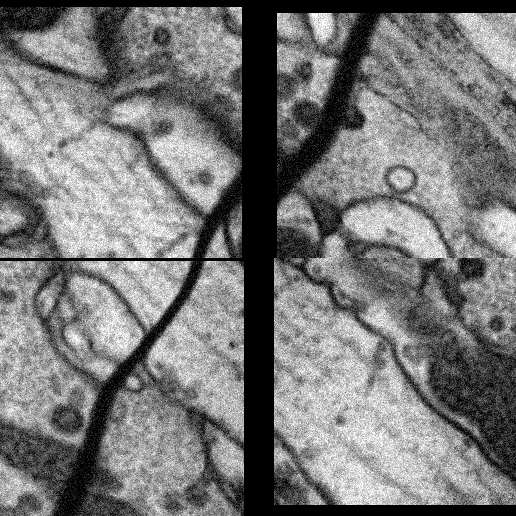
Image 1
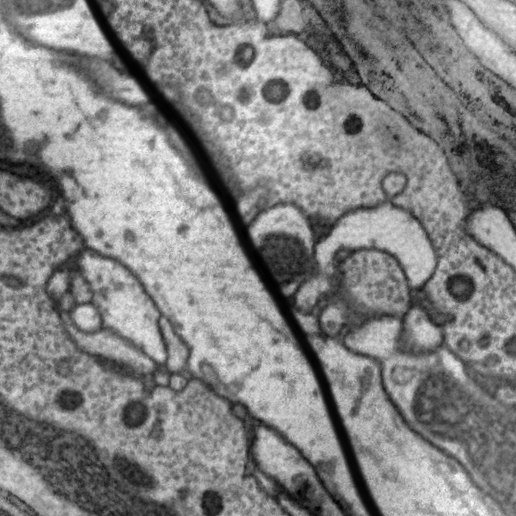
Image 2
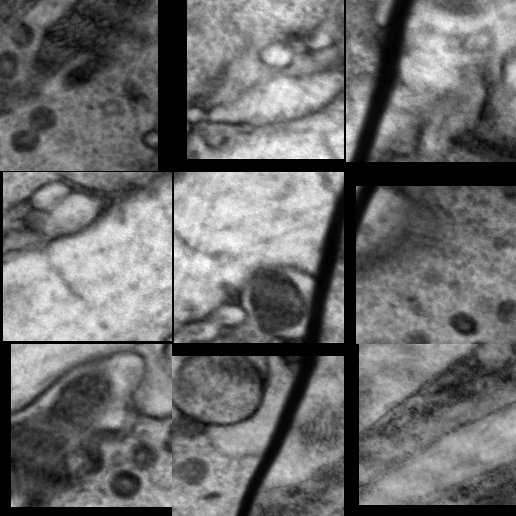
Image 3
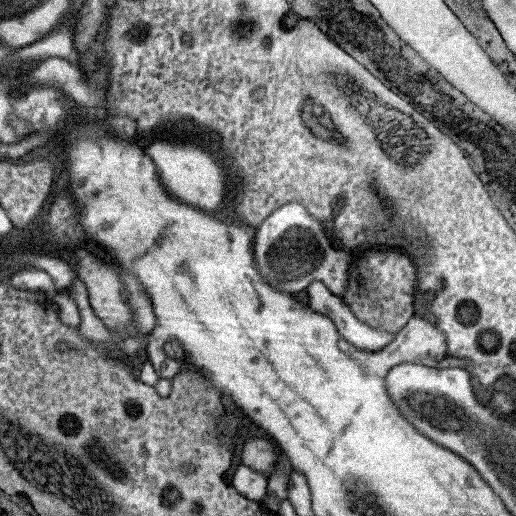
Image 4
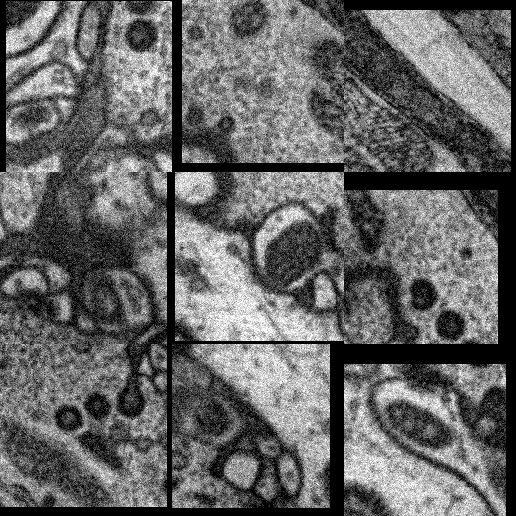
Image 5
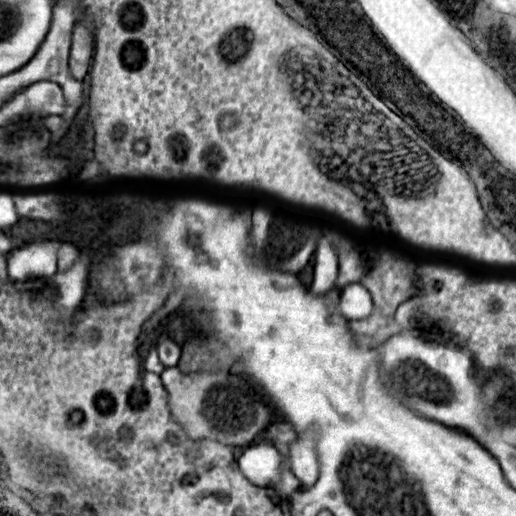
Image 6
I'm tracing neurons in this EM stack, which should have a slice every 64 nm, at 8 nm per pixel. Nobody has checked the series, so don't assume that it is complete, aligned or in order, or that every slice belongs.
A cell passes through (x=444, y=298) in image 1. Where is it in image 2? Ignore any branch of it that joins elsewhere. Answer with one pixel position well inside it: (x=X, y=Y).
(x=422, y=335)

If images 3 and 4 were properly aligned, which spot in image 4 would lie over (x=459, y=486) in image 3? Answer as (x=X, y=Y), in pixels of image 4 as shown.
(x=447, y=11)

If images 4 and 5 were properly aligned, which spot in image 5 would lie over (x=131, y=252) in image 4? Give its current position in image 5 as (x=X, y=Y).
(x=125, y=254)

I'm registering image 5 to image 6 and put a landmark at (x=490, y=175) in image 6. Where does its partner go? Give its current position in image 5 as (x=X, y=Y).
(x=488, y=163)

